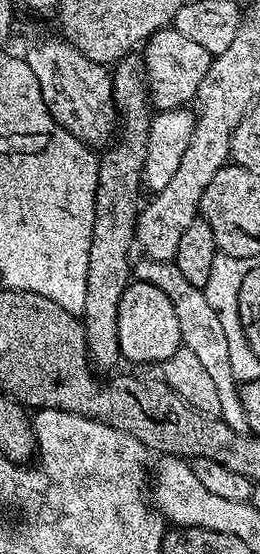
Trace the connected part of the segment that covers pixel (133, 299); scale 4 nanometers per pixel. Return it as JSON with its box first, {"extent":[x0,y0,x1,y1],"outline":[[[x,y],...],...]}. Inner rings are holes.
{"extent":[117,281,183,364],"outline":[[[132,281],[125,288],[117,316],[117,340],[119,353],[131,362],[154,364],[165,362],[181,349],[183,337],[173,304],[161,288],[151,282]]]}

